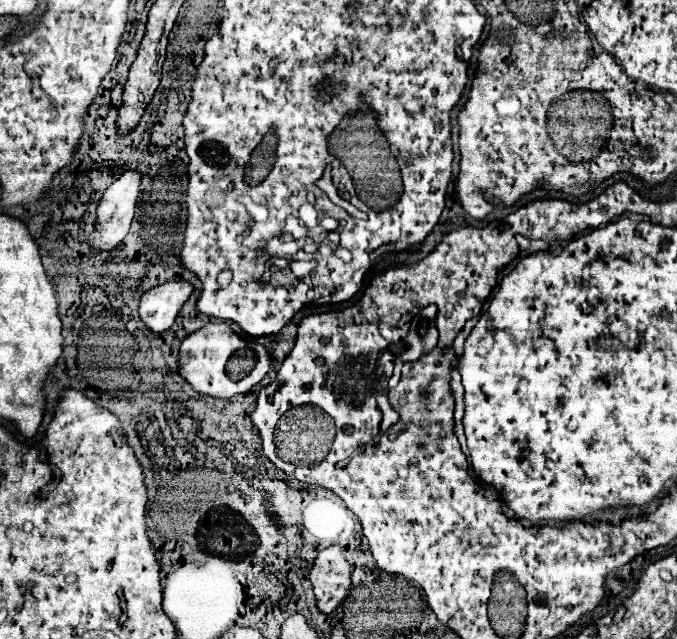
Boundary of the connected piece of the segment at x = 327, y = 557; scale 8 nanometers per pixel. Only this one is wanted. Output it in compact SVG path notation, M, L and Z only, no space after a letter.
M338 545L318 553L310 571L310 583L314 587L318 611L332 613L342 603L350 589L350 565Z

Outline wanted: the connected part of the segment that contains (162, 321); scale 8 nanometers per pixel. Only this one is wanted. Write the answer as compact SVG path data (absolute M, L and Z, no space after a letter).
M170 281L146 291L140 297L138 313L146 329L152 333L164 333L176 321L180 307L188 301L192 285L186 281Z

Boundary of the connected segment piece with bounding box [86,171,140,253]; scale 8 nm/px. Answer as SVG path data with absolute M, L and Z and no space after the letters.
M134 171L122 173L104 193L98 205L94 231L88 235L90 253L114 251L128 235L136 199L140 195L140 175Z

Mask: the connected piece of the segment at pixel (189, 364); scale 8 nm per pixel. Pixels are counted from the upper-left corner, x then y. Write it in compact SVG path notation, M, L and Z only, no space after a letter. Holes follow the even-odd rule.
M218 321L218 323L208 323L204 325L202 329L194 331L192 335L188 335L182 345L180 345L180 357L178 357L178 375L192 385L192 389L198 393L198 395L210 395L214 399L232 399L234 395L240 395L240 393L248 393L254 385L258 385L264 375L268 373L270 369L270 355L268 351L258 345L258 343L252 343L252 341L246 341L242 337L238 337L230 327L228 323L224 321ZM238 349L252 349L254 355L256 355L256 365L254 369L242 379L242 381L230 381L230 377L224 373L224 367L228 363L228 359L232 357L234 351Z

